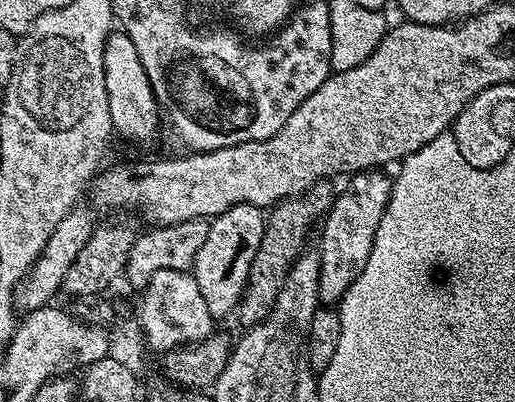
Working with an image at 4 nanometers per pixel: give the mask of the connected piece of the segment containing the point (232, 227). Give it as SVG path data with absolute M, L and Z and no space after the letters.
M231 205L223 213L209 220L207 238L199 245L199 253L193 262L191 273L203 293L207 313L214 321L221 321L238 310L245 288L251 282L249 270L259 259L261 242L267 238L265 231L266 212L255 205Z

